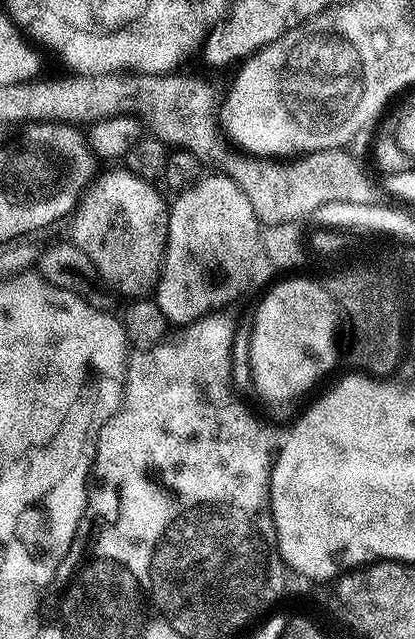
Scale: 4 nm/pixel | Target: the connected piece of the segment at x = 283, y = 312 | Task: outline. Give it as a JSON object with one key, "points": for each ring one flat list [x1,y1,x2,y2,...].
{"points":[[312,278,286,279,276,284,263,297,254,315,254,328,250,331,250,379,255,389,270,403,286,403,289,399,300,398,333,369,338,359,338,337,336,309,330,304,330,298,312,285]]}

